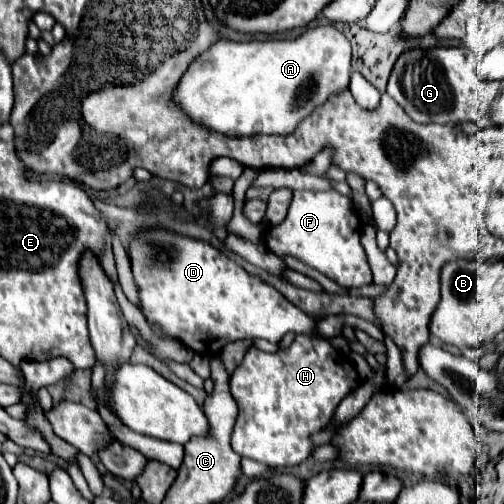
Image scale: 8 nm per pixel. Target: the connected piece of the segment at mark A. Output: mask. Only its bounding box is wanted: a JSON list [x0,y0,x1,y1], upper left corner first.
[175,26,351,136]

